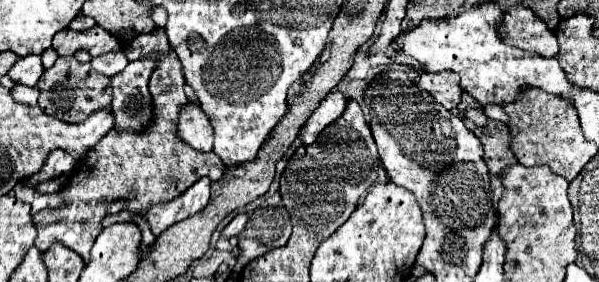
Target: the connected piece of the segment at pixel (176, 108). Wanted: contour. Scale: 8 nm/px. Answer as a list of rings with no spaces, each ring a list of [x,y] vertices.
[[[156,29],[150,37],[138,37],[130,49],[124,49],[126,57],[130,55],[146,55],[162,49],[166,53],[166,61],[158,65],[158,69],[150,77],[150,95],[154,99],[154,121],[144,129],[144,133],[136,131],[120,131],[112,129],[86,157],[82,157],[74,171],[68,177],[68,183],[58,191],[64,203],[56,209],[42,209],[34,215],[34,223],[38,229],[36,247],[44,253],[54,243],[60,243],[72,251],[76,251],[86,263],[90,263],[90,249],[96,237],[102,233],[102,219],[108,215],[110,203],[126,201],[124,211],[132,215],[144,215],[152,205],[166,203],[180,197],[188,187],[192,187],[198,179],[209,177],[212,181],[222,179],[224,163],[216,153],[202,153],[192,149],[186,141],[178,137],[178,113],[188,103],[184,95],[184,73],[182,65],[172,51],[164,29]]]

